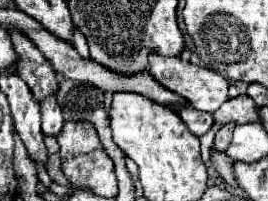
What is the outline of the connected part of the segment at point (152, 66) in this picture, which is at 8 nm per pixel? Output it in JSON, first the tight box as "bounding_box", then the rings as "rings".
{"bounding_box":[147,52,229,112],"rings":[[[151,52],[151,54],[147,56],[147,60],[149,60],[149,66],[147,66],[149,74],[155,76],[155,80],[159,80],[159,82],[161,82],[165,88],[169,88],[171,92],[183,96],[183,98],[185,98],[191,106],[195,106],[197,110],[215,112],[215,110],[223,104],[223,100],[229,98],[229,94],[227,94],[229,82],[227,82],[221,74],[217,74],[217,72],[213,72],[213,70],[195,66],[195,64],[191,64],[191,62],[183,62],[179,56],[159,56],[159,54],[155,54],[155,52]]]}

